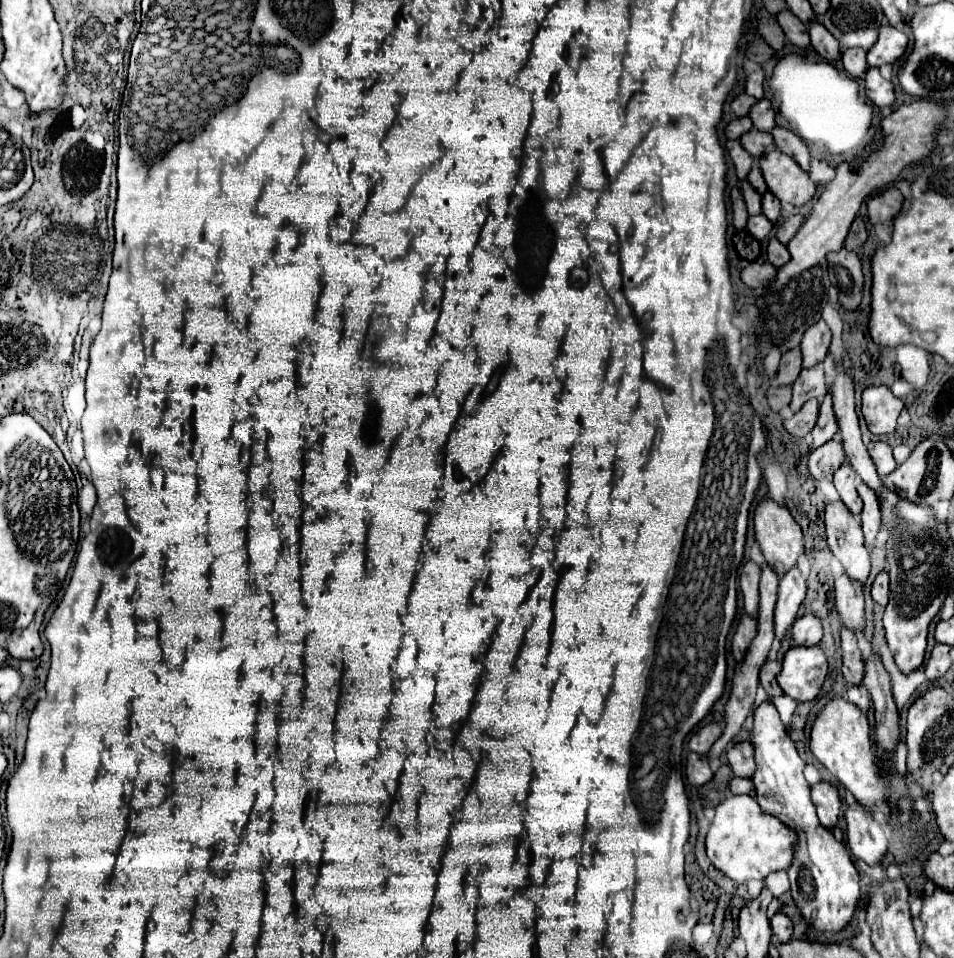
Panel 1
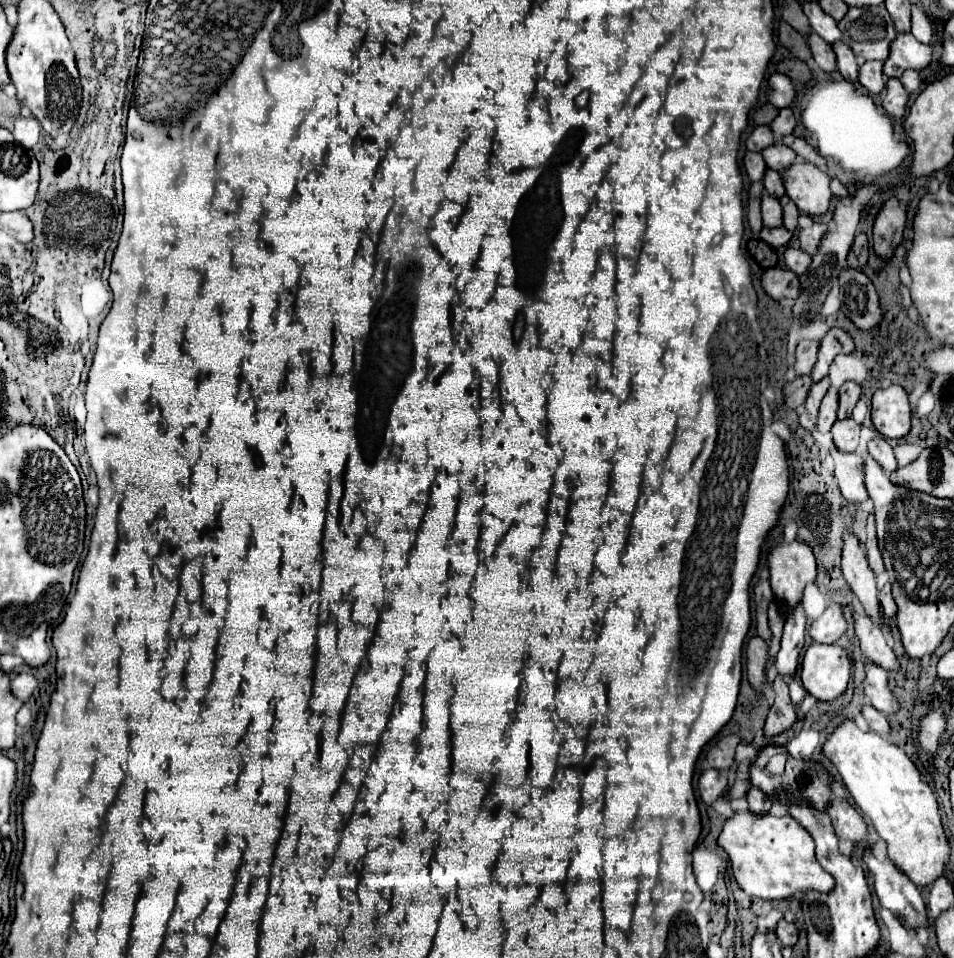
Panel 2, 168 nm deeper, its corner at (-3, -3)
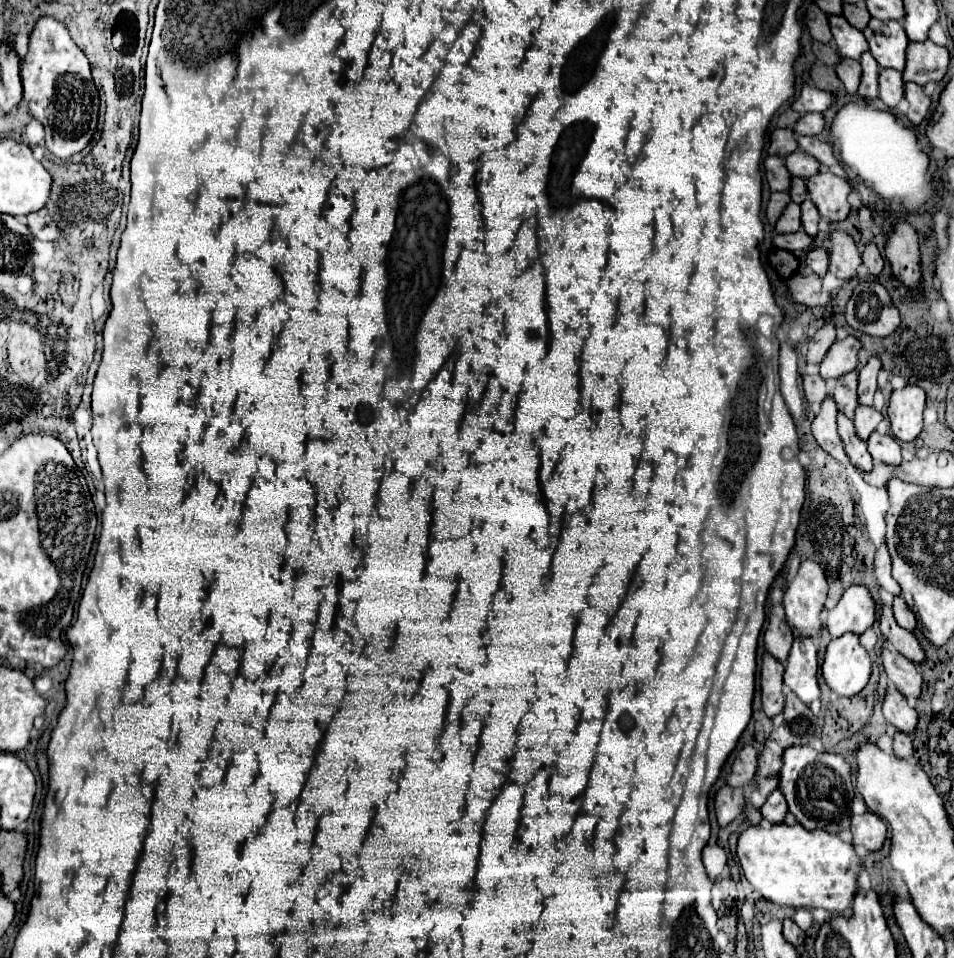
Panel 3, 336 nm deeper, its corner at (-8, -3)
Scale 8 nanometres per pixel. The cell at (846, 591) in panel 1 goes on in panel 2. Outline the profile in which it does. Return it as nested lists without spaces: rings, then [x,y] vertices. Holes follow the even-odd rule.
[[[854,610],[852,616],[854,616],[854,630],[862,654],[886,670],[898,670],[898,660],[892,648],[886,644],[882,628],[878,628],[870,618],[866,618],[864,612]]]

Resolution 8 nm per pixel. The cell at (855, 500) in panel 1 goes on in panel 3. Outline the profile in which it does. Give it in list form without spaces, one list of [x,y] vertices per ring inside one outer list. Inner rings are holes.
[[[839,414],[837,424],[839,424],[839,434],[841,434],[841,438],[843,438],[843,444],[845,444],[845,452],[849,454],[851,462],[853,462],[857,468],[871,470],[871,468],[873,468],[873,458],[871,458],[871,454],[867,452],[867,442],[861,440],[861,438],[857,438],[853,420],[851,420],[851,418],[845,418],[843,414]]]

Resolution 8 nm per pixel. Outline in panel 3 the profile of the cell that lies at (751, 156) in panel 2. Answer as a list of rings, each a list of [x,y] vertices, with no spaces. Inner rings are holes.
[[[769,156],[765,160],[765,178],[773,192],[789,192],[793,176],[789,176],[789,170],[787,170],[783,158]]]

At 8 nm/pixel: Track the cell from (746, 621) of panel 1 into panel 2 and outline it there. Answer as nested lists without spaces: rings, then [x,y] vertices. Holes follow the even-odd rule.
[[[752,636],[746,644],[746,674],[748,682],[756,692],[760,692],[762,684],[768,680],[764,674],[768,662],[768,644],[760,636]]]

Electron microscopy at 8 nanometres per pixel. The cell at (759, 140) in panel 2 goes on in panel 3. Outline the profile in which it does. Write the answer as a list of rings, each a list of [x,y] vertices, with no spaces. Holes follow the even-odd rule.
[[[777,128],[771,134],[771,144],[769,144],[769,154],[771,156],[789,156],[791,152],[797,150],[797,140],[791,128]]]

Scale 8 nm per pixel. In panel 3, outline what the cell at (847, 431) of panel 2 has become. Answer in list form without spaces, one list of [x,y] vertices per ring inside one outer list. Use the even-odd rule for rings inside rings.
[[[859,406],[855,412],[855,430],[859,434],[859,438],[867,440],[869,434],[877,428],[877,424],[883,420],[883,414],[879,410],[875,410],[873,406]]]

